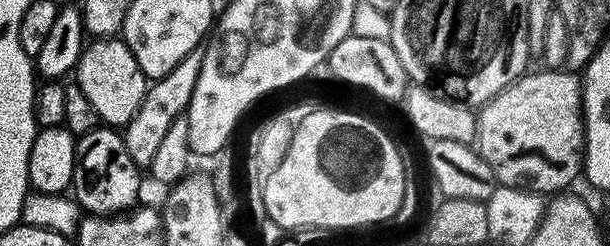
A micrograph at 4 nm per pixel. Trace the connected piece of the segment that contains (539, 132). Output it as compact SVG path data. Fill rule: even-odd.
M540 68L537 74L531 72L525 73L523 76L511 82L502 92L498 92L498 96L494 96L489 102L479 107L476 115L476 141L475 149L480 151L480 155L486 160L486 164L490 164L492 174L496 178L497 183L502 186L509 186L512 189L526 190L534 194L543 194L545 196L555 196L561 192L567 191L568 186L577 177L581 177L584 169L584 123L582 121L582 82L575 73L569 72L567 69L550 70Z

